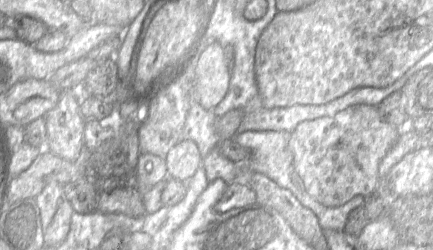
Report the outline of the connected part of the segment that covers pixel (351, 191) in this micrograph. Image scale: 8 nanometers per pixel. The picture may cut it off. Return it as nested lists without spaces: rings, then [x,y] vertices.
[[[352,105],[333,116],[300,122],[291,132],[289,148],[294,167],[307,192],[328,207],[344,205],[357,195],[368,196],[379,187],[379,164],[400,133],[380,114],[379,107]]]

